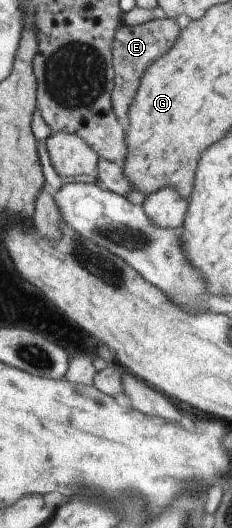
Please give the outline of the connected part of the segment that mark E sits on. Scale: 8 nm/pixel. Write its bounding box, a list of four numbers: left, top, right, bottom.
[112,18,182,130]

